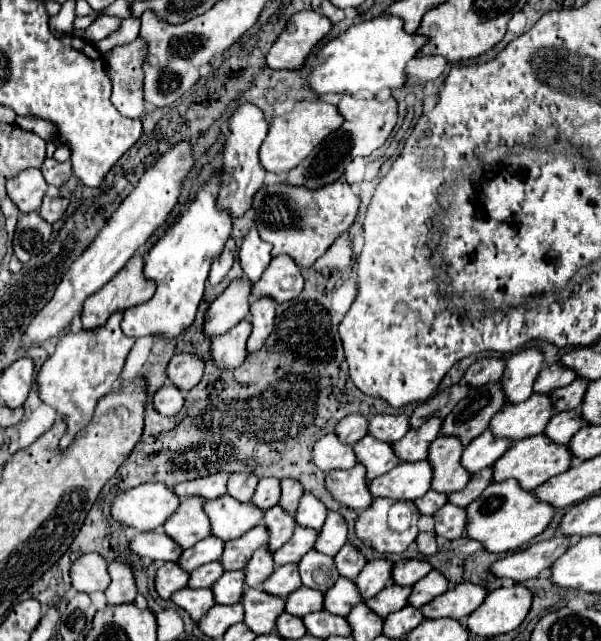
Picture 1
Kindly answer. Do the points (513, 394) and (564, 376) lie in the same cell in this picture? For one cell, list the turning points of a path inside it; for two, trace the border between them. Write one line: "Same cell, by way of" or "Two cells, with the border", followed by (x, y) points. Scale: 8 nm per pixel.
Two cells, with the border (533, 393), (534, 382), (536, 381), (536, 378), (539, 376), (540, 370), (542, 370), (542, 368), (545, 366)

